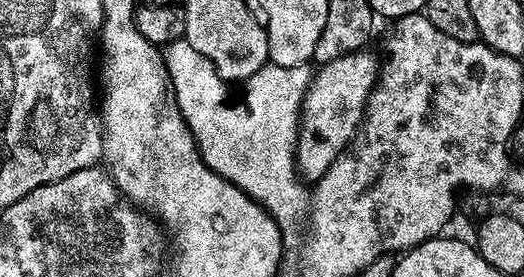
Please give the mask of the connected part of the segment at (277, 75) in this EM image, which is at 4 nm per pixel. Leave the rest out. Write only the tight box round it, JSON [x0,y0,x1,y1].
[163,38,310,240]

